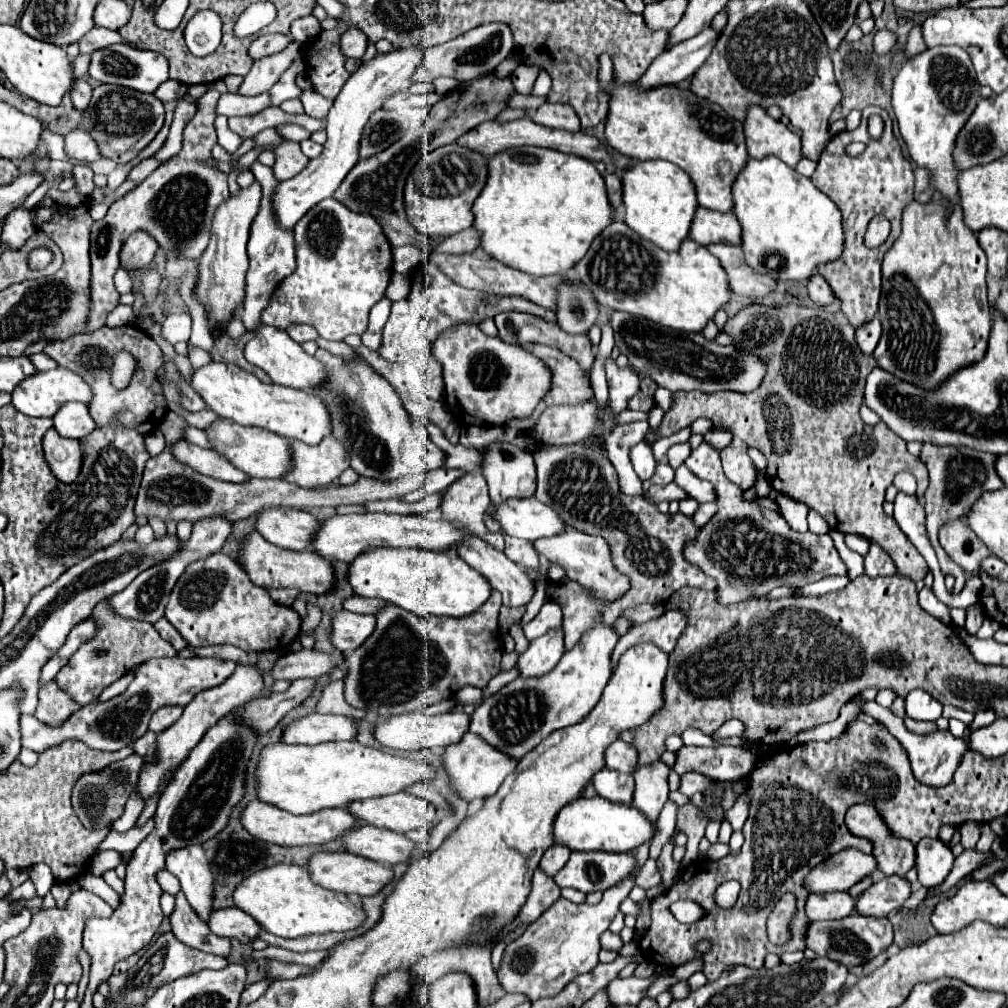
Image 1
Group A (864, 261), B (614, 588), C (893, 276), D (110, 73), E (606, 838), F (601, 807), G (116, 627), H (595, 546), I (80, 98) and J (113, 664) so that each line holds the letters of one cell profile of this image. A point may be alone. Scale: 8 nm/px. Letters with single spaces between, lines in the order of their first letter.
A
B H
C
D
E F
G J
I

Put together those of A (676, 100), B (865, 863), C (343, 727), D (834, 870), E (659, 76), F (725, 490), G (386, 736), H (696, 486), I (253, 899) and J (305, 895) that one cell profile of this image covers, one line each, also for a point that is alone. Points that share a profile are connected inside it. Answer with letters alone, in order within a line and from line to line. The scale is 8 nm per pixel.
A
B D
C
E
F
G
H
I J

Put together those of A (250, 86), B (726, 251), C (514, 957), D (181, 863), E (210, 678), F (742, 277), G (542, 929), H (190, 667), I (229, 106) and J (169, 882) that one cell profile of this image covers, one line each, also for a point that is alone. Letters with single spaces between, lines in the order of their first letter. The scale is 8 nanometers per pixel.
A
B F
C G
D
E H
I
J

